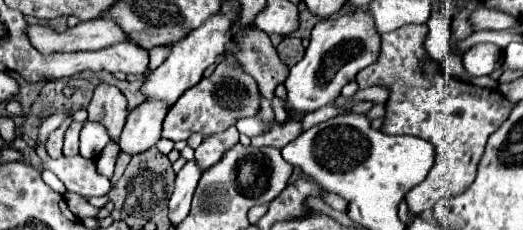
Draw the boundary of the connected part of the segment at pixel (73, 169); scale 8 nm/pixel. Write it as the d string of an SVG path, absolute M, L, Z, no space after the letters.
M38 146L36 152L44 160L44 166L64 182L66 190L82 196L104 196L110 192L112 184L108 178L96 172L96 160L84 160L82 156L62 156L58 160L52 160L46 156L46 150L42 146Z

